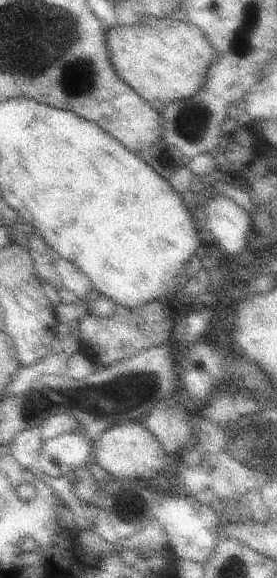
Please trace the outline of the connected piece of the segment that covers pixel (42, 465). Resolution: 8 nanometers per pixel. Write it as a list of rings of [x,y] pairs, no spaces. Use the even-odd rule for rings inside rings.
[[[78,429],[74,433],[42,439],[36,465],[38,465],[38,471],[42,471],[52,479],[58,479],[58,477],[72,479],[80,467],[90,467],[92,461],[94,461],[92,443]]]

